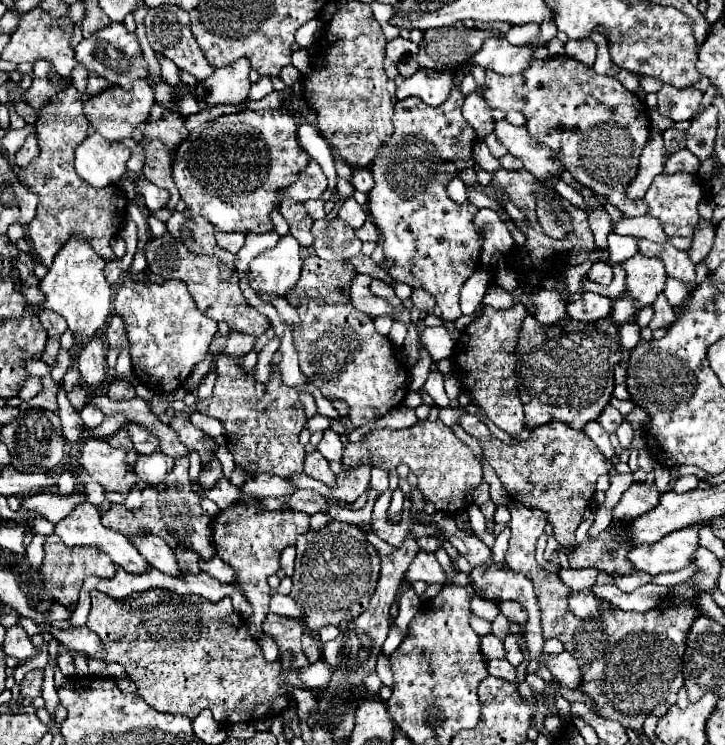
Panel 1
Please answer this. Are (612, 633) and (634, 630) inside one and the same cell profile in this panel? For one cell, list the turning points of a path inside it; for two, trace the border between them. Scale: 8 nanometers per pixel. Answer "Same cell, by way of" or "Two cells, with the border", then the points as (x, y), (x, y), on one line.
Same cell, by way of (622, 630)

